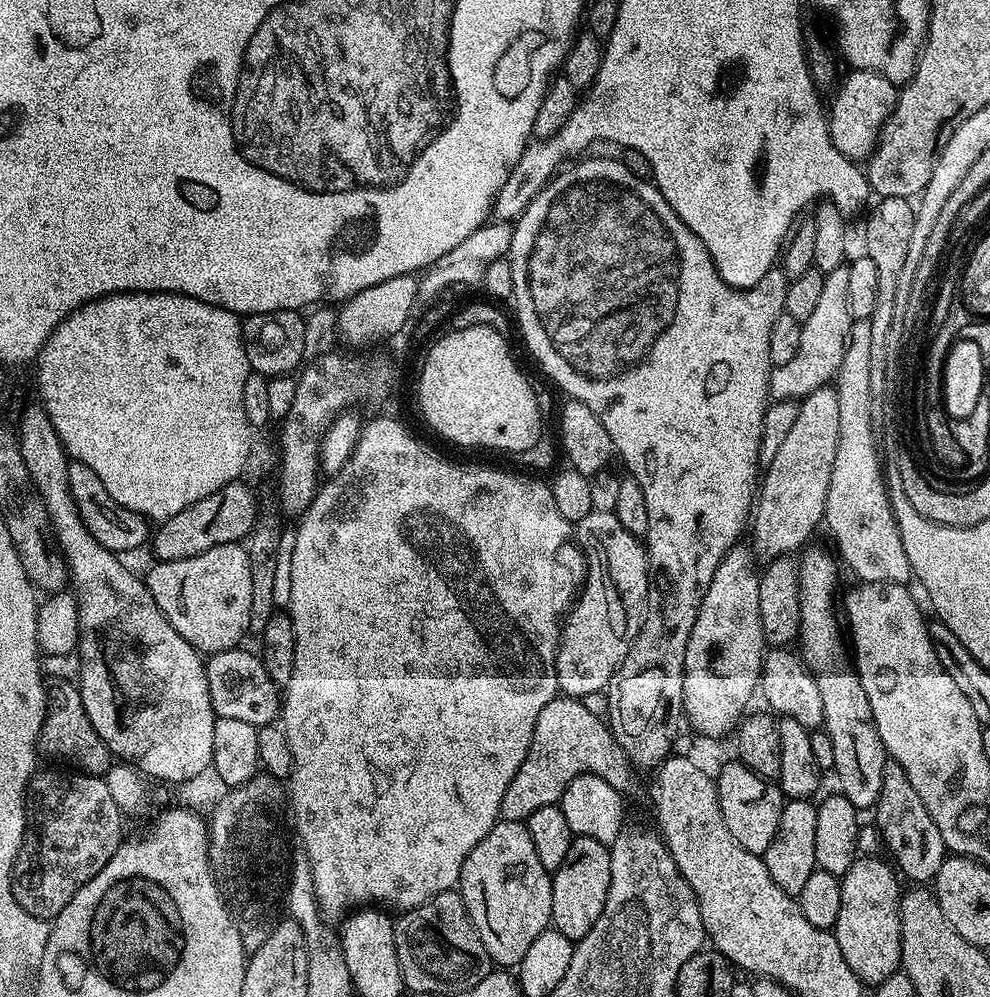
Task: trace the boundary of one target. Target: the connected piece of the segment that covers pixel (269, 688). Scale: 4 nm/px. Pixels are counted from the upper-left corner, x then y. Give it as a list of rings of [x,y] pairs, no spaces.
[[[237,646],[228,652],[214,652],[206,660],[206,678],[210,690],[210,702],[217,716],[239,718],[257,726],[273,723],[282,712],[281,689],[266,674],[266,666],[259,655],[243,652]]]

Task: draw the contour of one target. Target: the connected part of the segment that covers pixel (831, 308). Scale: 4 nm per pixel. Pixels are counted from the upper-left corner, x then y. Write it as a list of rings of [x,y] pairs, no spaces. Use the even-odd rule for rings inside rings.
[[[841,266],[827,273],[822,286],[818,306],[810,318],[802,321],[802,342],[798,346],[798,354],[794,354],[786,366],[773,368],[770,374],[768,390],[773,401],[799,401],[814,390],[831,385],[836,378],[836,371],[842,366],[842,358],[848,349],[848,337],[852,334],[854,323],[848,305],[848,285],[850,274],[847,267]]]

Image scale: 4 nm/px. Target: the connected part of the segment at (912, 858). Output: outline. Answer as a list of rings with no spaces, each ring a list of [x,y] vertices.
[[[895,762],[885,763],[882,790],[874,805],[875,812],[874,825],[880,832],[883,847],[889,852],[887,855],[894,861],[895,867],[901,873],[904,871],[912,882],[935,881],[946,855],[944,839],[942,834],[938,834],[938,826],[934,826],[934,818],[930,818],[926,806],[922,806],[914,786],[910,786],[906,770],[902,770],[902,766]]]

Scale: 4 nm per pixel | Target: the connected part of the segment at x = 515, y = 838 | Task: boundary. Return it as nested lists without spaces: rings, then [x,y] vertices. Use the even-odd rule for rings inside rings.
[[[501,819],[464,859],[458,885],[464,909],[486,946],[493,965],[515,969],[534,938],[552,923],[552,878],[534,851],[527,823]]]

